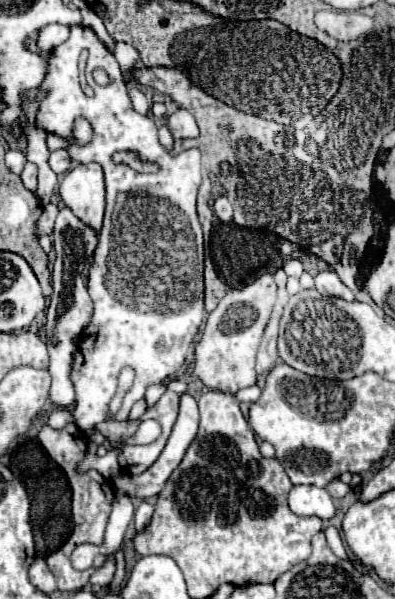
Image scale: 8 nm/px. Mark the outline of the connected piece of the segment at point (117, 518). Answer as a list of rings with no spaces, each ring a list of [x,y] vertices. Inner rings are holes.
[[[124,494],[116,496],[112,502],[112,514],[110,514],[110,520],[106,526],[104,542],[102,542],[102,546],[98,546],[102,554],[112,556],[120,548],[124,532],[132,520],[134,520],[134,506],[132,506],[130,498]]]

